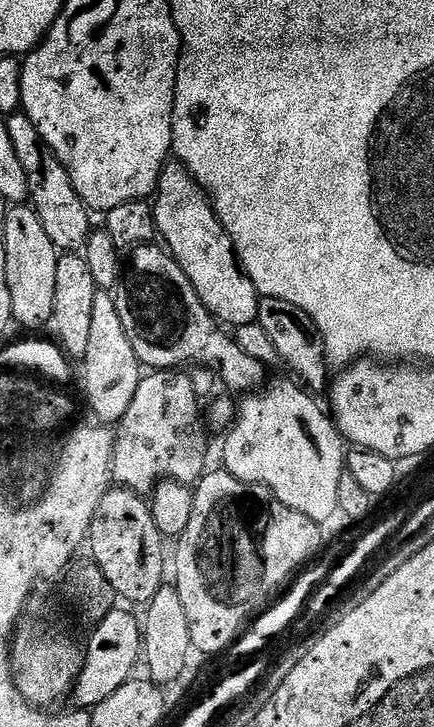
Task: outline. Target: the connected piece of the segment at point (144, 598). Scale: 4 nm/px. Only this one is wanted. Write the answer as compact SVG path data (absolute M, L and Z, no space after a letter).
M113 486L109 488L108 493L98 502L98 510L94 514L94 522L90 533L90 548L92 544L92 556L95 567L100 569L100 573L114 586L117 597L129 605L140 604L147 606L158 594L158 590L165 587L164 580L164 544L166 538L158 530L154 522L154 514L149 501L141 493L133 492L131 488L121 488Z

